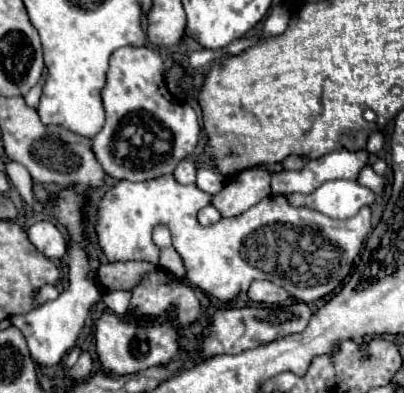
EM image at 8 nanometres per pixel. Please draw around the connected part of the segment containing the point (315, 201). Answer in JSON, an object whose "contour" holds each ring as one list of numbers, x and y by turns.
{"contour":[[330,180,324,182,318,190,314,190,314,194,292,194,288,196,288,202,292,206,312,206,314,210,320,210,322,214,330,216,330,218,352,218,362,206,372,206,374,204,374,192,370,188,360,186,356,180]]}

